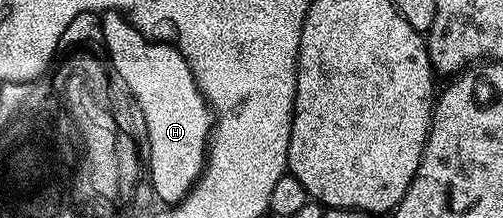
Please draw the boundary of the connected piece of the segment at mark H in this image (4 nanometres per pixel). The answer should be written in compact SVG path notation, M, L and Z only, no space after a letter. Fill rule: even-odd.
M108 16L108 20L104 20L104 32L108 32L108 44L112 45L112 56L115 56L120 75L132 84L133 91L140 97L140 103L143 103L145 116L148 116L148 127L152 133L152 171L155 173L153 179L156 182L156 191L166 200L176 200L176 197L184 195L184 189L193 188L197 178L204 173L208 142L214 127L214 113L196 84L196 76L190 70L187 58L176 47L158 42L132 44L132 40L128 38L134 31L112 28L114 24L118 26L118 22L112 22L112 18L114 16Z

